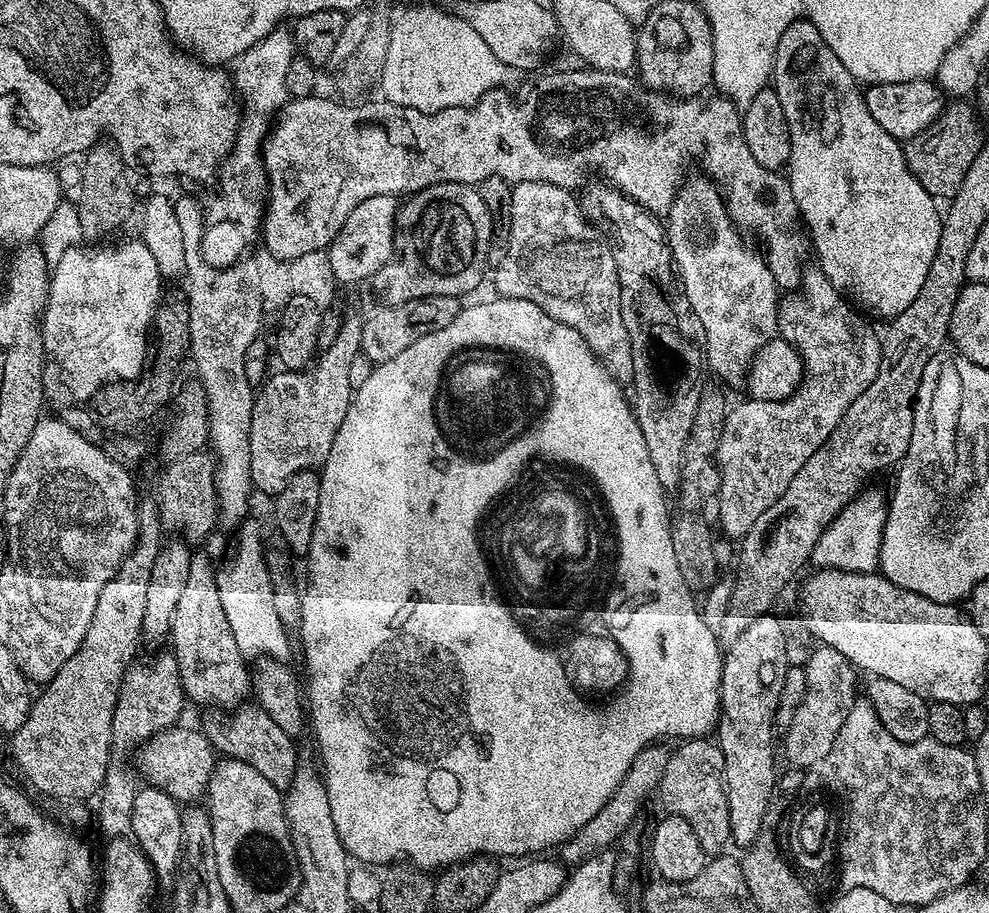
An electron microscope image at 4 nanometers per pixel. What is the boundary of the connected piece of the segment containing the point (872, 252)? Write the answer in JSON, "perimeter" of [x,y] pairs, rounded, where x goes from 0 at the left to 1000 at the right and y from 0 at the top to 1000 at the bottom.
{"perimeter":[[[814,21],[804,22],[799,28],[795,28],[791,42],[787,42],[787,50],[781,62],[779,92],[787,103],[787,112],[791,112],[791,125],[795,125],[799,142],[801,163],[795,185],[799,208],[803,208],[803,221],[807,221],[809,240],[819,260],[820,275],[829,284],[827,286],[829,297],[835,300],[835,304],[847,317],[849,323],[860,330],[867,338],[875,343],[883,342],[886,346],[894,346],[893,348],[912,344],[912,340],[916,340],[916,335],[920,335],[920,331],[928,326],[928,318],[932,318],[932,309],[936,309],[936,300],[940,300],[940,287],[944,287],[944,278],[948,278],[952,232],[951,229],[946,229],[947,220],[934,207],[932,199],[924,195],[924,191],[916,182],[914,158],[896,147],[896,142],[892,142],[892,138],[888,138],[888,134],[880,129],[880,120],[876,120],[871,93],[859,81],[856,69],[849,66],[847,59],[839,55],[839,50],[835,50],[835,42],[827,37],[827,28],[823,28],[823,24]]]}

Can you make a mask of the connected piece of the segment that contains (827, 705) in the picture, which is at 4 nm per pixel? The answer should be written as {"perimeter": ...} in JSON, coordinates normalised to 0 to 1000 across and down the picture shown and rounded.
{"perimeter":[[[825,708],[812,724],[815,751],[811,760],[811,769],[796,790],[797,803],[791,806],[791,828],[808,843],[822,841],[835,826],[839,826],[839,817],[843,817],[843,808],[847,808],[847,800],[851,800],[851,791],[855,791],[855,782],[859,782],[859,773],[866,770],[866,740],[868,734],[858,723],[851,721],[847,712]]]}

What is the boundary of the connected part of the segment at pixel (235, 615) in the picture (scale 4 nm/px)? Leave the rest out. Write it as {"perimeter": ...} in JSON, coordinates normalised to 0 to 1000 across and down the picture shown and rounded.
{"perimeter":[[[252,567],[243,575],[238,584],[239,601],[235,610],[231,619],[218,628],[220,655],[224,655],[224,668],[229,668],[233,690],[237,690],[237,703],[241,703],[241,712],[247,720],[290,724],[293,692],[285,677],[281,677],[281,667],[277,664],[277,631],[271,628],[271,618],[267,614],[267,587],[257,570]]]}

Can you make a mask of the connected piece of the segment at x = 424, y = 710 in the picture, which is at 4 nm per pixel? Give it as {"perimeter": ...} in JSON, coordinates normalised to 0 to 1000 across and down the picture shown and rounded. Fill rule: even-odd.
{"perimeter":[[[515,324],[501,327],[493,329],[490,333],[477,333],[474,337],[473,334],[466,336],[465,343],[461,345],[459,353],[455,353],[455,357],[447,357],[447,361],[439,361],[439,366],[431,366],[431,370],[423,370],[419,375],[419,379],[411,379],[411,383],[406,383],[406,388],[402,388],[402,392],[394,392],[394,396],[386,396],[379,400],[374,414],[370,414],[370,418],[366,418],[366,423],[357,428],[356,439],[350,449],[350,458],[346,458],[346,467],[342,467],[342,475],[338,475],[338,488],[334,488],[334,497],[328,503],[328,507],[322,517],[324,522],[322,563],[317,572],[317,589],[313,589],[313,598],[309,610],[309,617],[311,617],[311,641],[305,644],[303,682],[301,685],[303,701],[307,704],[307,727],[311,731],[309,775],[313,781],[313,802],[315,797],[316,804],[320,805],[320,815],[324,818],[324,832],[328,836],[326,853],[329,865],[332,866],[334,890],[338,898],[342,918],[345,919],[345,924],[353,939],[360,941],[361,938],[362,941],[369,942],[372,946],[388,949],[393,944],[400,944],[407,940],[410,943],[420,946],[422,951],[448,953],[456,947],[465,946],[469,942],[476,942],[477,939],[486,935],[492,935],[498,940],[507,940],[506,938],[534,940],[539,935],[549,934],[546,933],[549,929],[554,929],[557,924],[565,927],[570,921],[575,920],[581,911],[588,909],[588,905],[593,905],[593,900],[597,900],[597,896],[601,896],[601,892],[605,892],[605,887],[609,887],[609,883],[613,883],[613,878],[619,873],[621,865],[625,865],[629,852],[633,852],[641,830],[649,820],[670,812],[672,809],[670,806],[688,806],[684,808],[715,807],[723,798],[728,788],[728,744],[730,743],[730,729],[732,728],[730,706],[725,693],[711,679],[711,673],[706,665],[706,657],[700,654],[703,653],[701,645],[697,644],[690,633],[690,624],[686,624],[686,611],[681,611],[677,556],[675,561],[674,554],[671,553],[673,540],[671,533],[665,528],[665,519],[661,519],[661,506],[657,506],[657,493],[653,493],[653,480],[649,478],[649,467],[645,467],[643,453],[636,435],[633,429],[631,434],[630,427],[627,426],[630,425],[628,417],[624,416],[619,409],[613,406],[610,399],[599,389],[597,379],[588,370],[588,366],[584,366],[584,361],[580,361],[576,357],[556,348],[556,344],[552,344],[544,334],[535,329],[525,329]],[[534,451],[546,451],[546,460],[542,460],[542,469],[534,469]],[[550,495],[554,495],[557,499],[570,499],[570,504],[582,504],[582,508],[590,508],[590,513],[599,513],[599,517],[603,517],[603,526],[607,526],[607,530],[611,530],[611,539],[615,539],[615,548],[619,548],[619,554],[615,552],[615,548],[611,543],[607,543],[603,526],[586,524],[580,515],[572,515],[566,506],[556,508],[550,502]],[[625,570],[627,570],[627,587],[631,591],[631,618],[627,627],[627,631],[631,635],[631,644],[629,647],[623,648],[623,653],[619,653],[617,678],[619,685],[621,685],[621,699],[628,700],[627,705],[631,705],[631,710],[635,710],[635,719],[639,719],[639,749],[635,758],[632,758],[632,763],[623,768],[623,772],[620,775],[603,780],[600,775],[594,775],[593,771],[586,771],[586,767],[582,767],[578,748],[569,738],[563,739],[562,749],[566,755],[563,758],[557,758],[557,747],[550,745],[550,732],[552,733],[550,717],[546,715],[545,711],[536,710],[534,701],[529,701],[526,688],[522,688],[522,683],[518,683],[518,679],[514,679],[514,674],[510,670],[510,666],[506,666],[506,662],[502,662],[502,657],[497,657],[497,652],[491,646],[491,637],[485,632],[485,624],[491,624],[491,622],[497,622],[497,620],[506,618],[506,607],[495,607],[502,600],[528,600],[528,591],[530,591],[532,583],[538,583],[540,598],[550,602],[550,605],[556,605],[556,607],[552,607],[556,611],[587,613],[587,616],[594,616],[594,618],[627,618],[627,607],[625,605],[629,605],[629,594],[625,594],[625,576],[623,576]],[[477,583],[479,583],[479,591],[493,594],[493,600],[485,602],[484,611],[481,610],[481,596],[477,596]]]}

